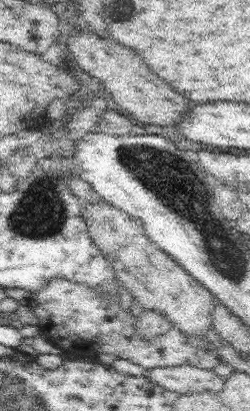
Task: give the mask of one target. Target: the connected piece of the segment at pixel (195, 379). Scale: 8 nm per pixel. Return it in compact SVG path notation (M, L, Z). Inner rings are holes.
M189 364L146 370L147 378L179 395L203 391L218 395L225 381L225 377L217 375L210 368L199 368Z

